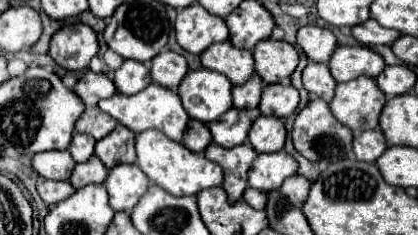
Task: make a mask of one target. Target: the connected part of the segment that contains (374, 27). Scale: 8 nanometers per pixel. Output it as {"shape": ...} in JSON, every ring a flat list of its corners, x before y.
{"shape":[[369,18,367,22,359,24,359,26,353,26,351,28,351,34,353,38,359,42,359,44,365,44,365,46,379,46,379,44,391,44,395,42,401,34,397,30,389,30,389,28,383,28,377,20]]}

